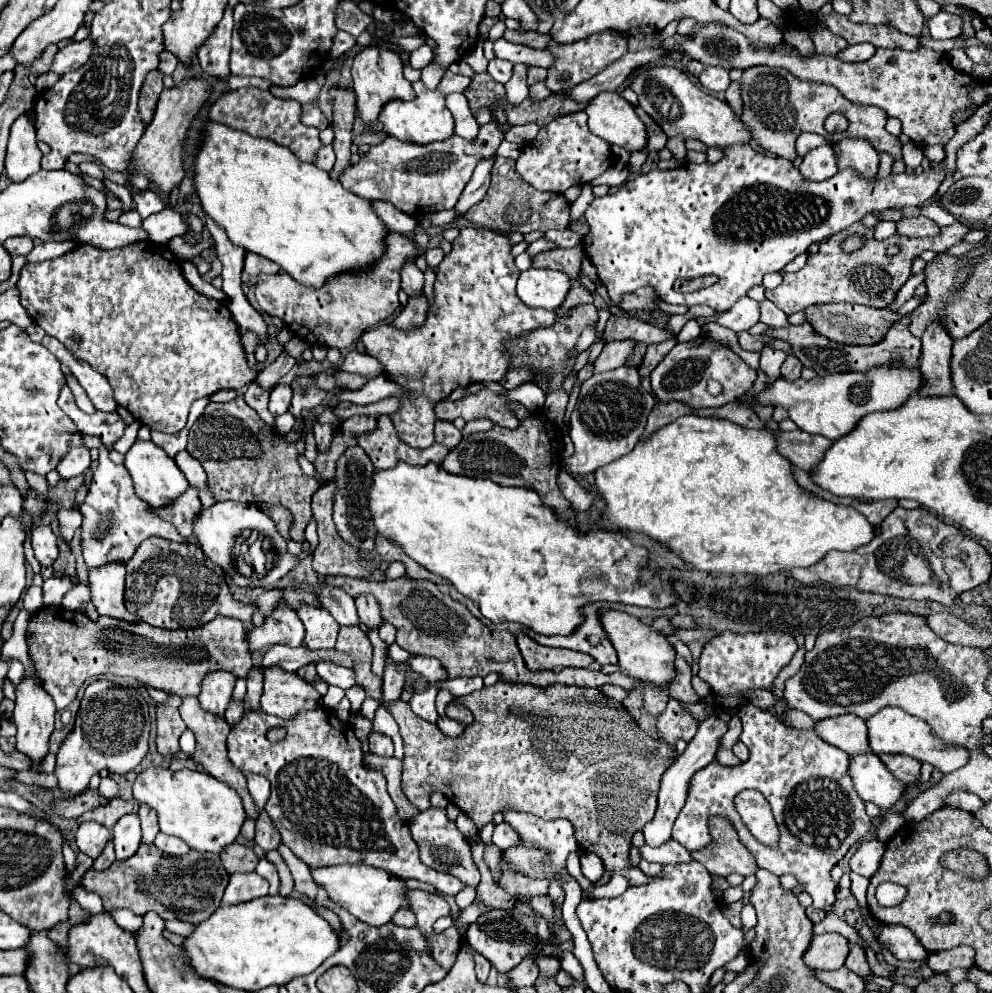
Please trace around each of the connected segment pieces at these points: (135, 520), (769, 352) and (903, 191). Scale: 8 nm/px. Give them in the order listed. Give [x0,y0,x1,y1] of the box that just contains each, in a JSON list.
[[79,446,187,568],[759,348,787,382],[583,144,945,314]]

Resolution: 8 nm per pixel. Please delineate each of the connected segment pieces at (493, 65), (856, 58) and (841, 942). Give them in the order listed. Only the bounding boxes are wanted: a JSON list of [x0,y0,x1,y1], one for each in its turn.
[[489,58,513,84],[835,42,875,64],[803,934,849,970]]

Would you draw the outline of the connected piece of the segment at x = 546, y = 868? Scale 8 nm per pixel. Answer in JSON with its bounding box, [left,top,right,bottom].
[503,810,577,932]

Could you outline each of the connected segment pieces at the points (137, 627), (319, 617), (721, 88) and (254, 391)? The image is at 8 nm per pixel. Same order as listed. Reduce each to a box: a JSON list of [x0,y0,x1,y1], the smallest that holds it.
[[27,606,253,710],[297,604,339,648],[699,66,729,92],[245,380,275,426]]

